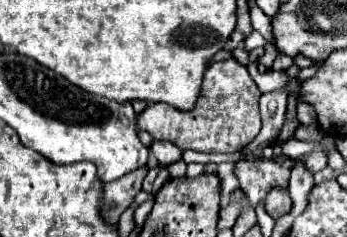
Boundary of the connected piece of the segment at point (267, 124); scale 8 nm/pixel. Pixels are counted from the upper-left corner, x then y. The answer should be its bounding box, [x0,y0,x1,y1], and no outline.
[246,92,288,160]

